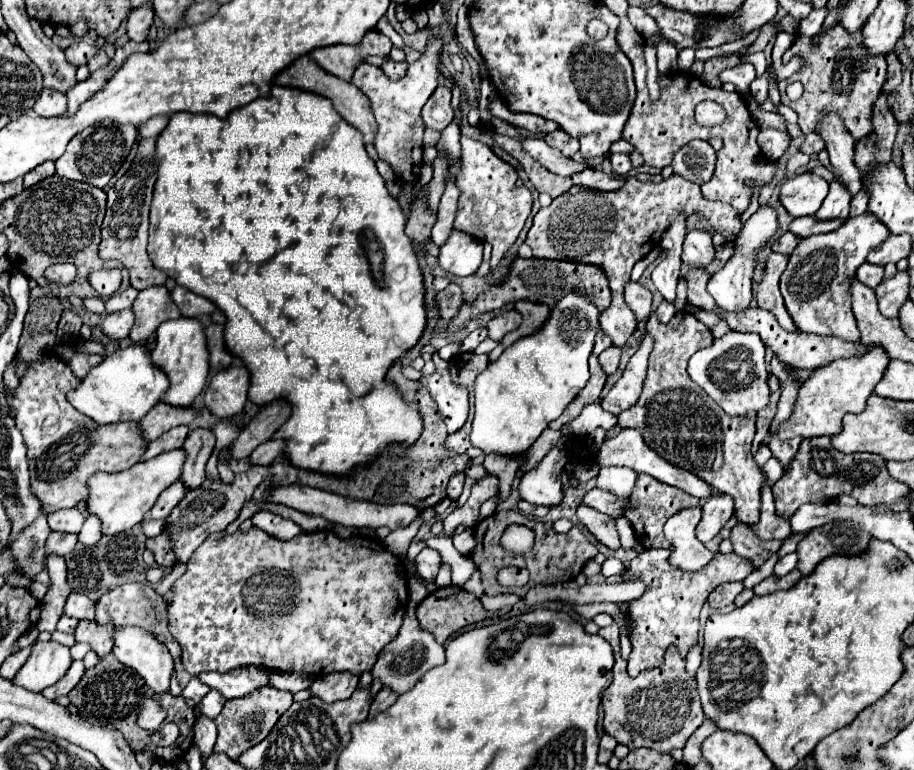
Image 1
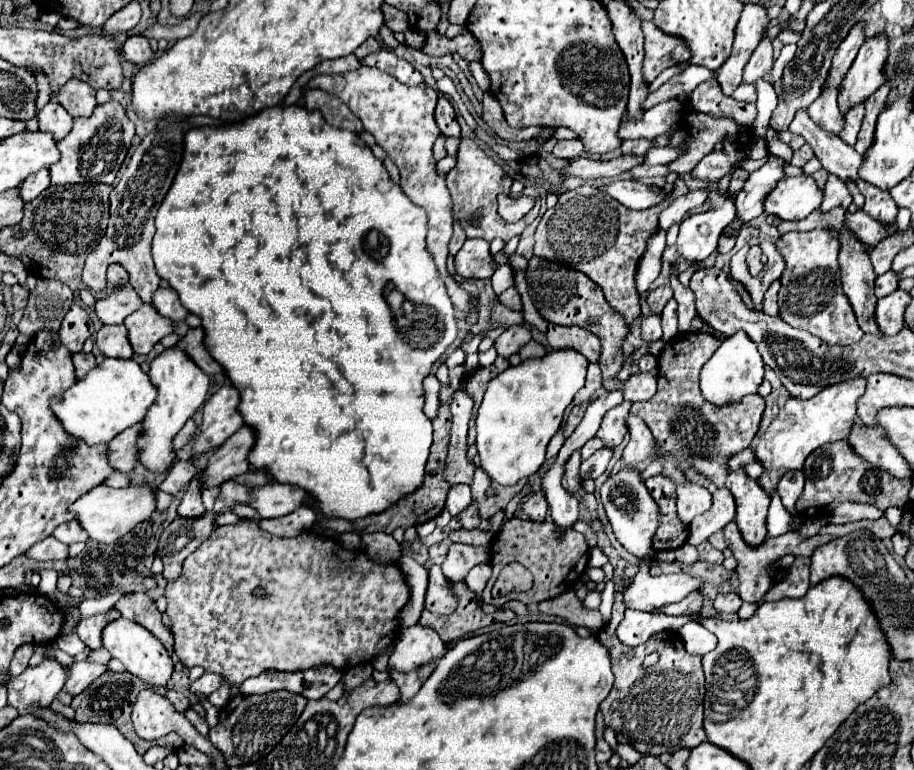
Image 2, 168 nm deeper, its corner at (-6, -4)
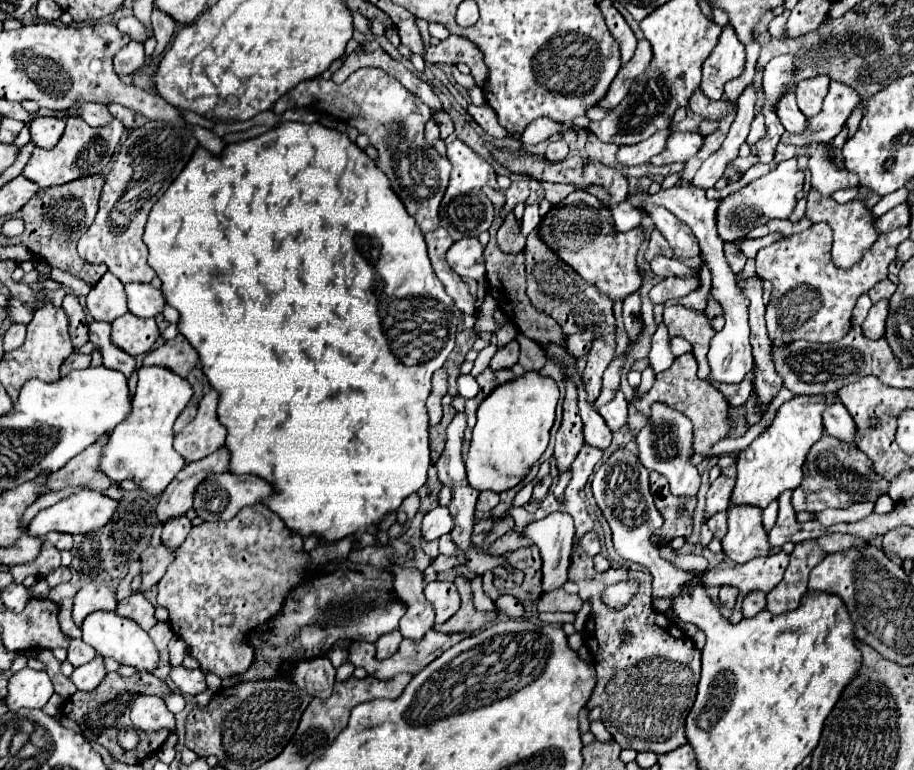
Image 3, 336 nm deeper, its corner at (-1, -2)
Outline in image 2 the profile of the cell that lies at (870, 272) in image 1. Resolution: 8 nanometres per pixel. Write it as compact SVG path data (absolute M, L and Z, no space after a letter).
M892 270L876 278L876 286L874 286L876 298L884 298L884 296L888 296L888 294L894 292L896 288L898 288L898 276L896 276L896 272L892 272Z

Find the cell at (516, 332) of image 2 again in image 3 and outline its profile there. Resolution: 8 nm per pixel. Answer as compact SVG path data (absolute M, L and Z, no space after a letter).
M511 340L509 344L505 344L503 348L499 348L495 352L495 356L491 358L491 368L499 370L499 368L511 368L513 364L517 364L519 358L519 342Z

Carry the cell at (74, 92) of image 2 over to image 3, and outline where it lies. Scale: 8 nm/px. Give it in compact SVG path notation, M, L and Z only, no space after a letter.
M77 102L77 104L73 104L71 110L81 112L81 118L89 126L103 126L111 118L107 106L105 104L99 104L99 102Z

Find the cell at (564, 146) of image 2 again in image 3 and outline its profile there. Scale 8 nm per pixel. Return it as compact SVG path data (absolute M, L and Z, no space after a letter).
M553 140L553 142L549 142L547 152L545 152L547 160L551 160L551 162L561 162L561 160L567 158L567 154L569 154L569 146L567 146L565 140Z

